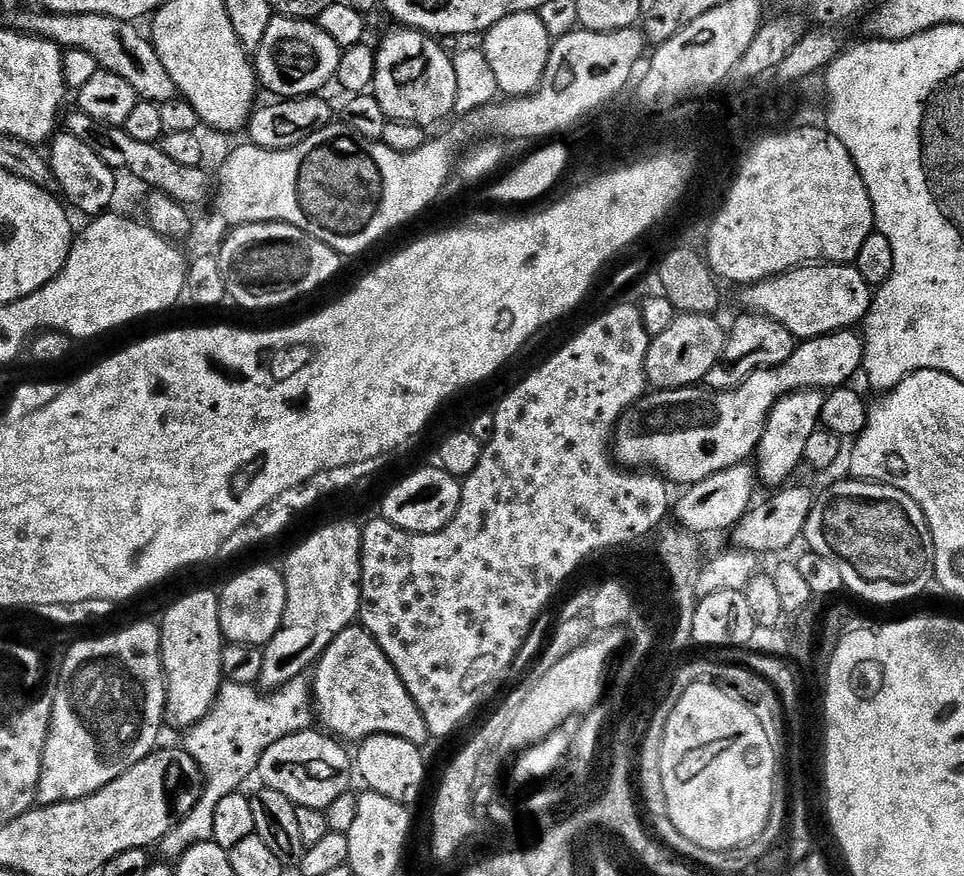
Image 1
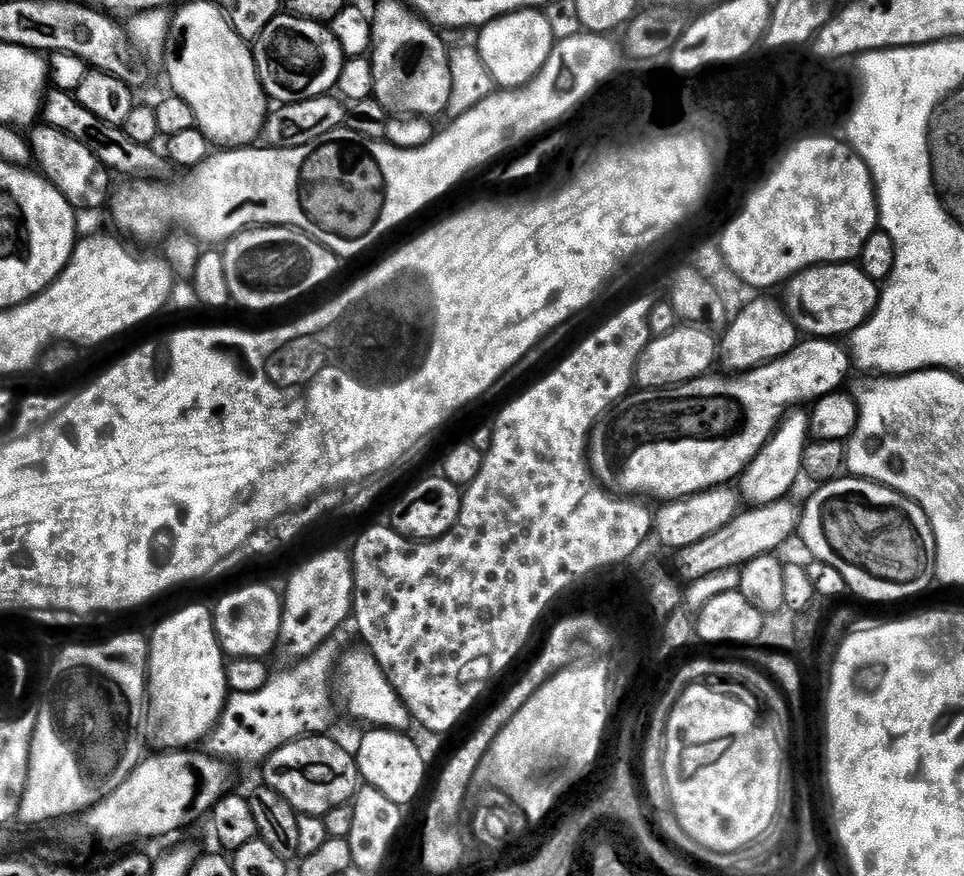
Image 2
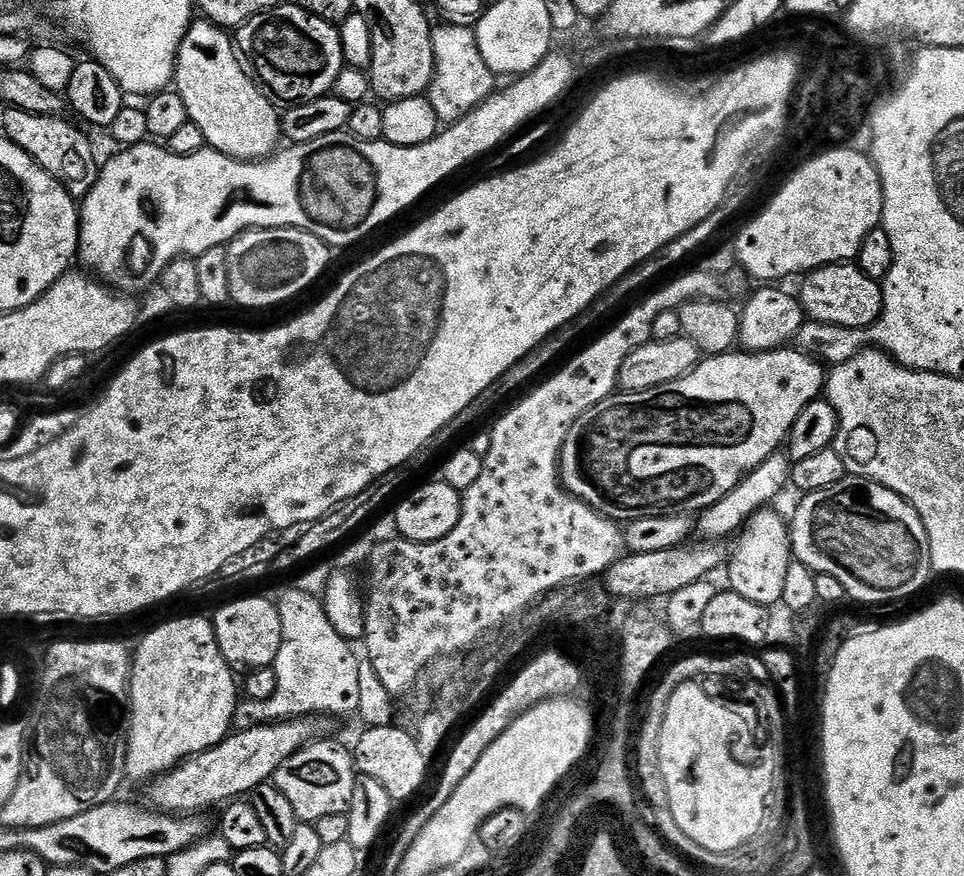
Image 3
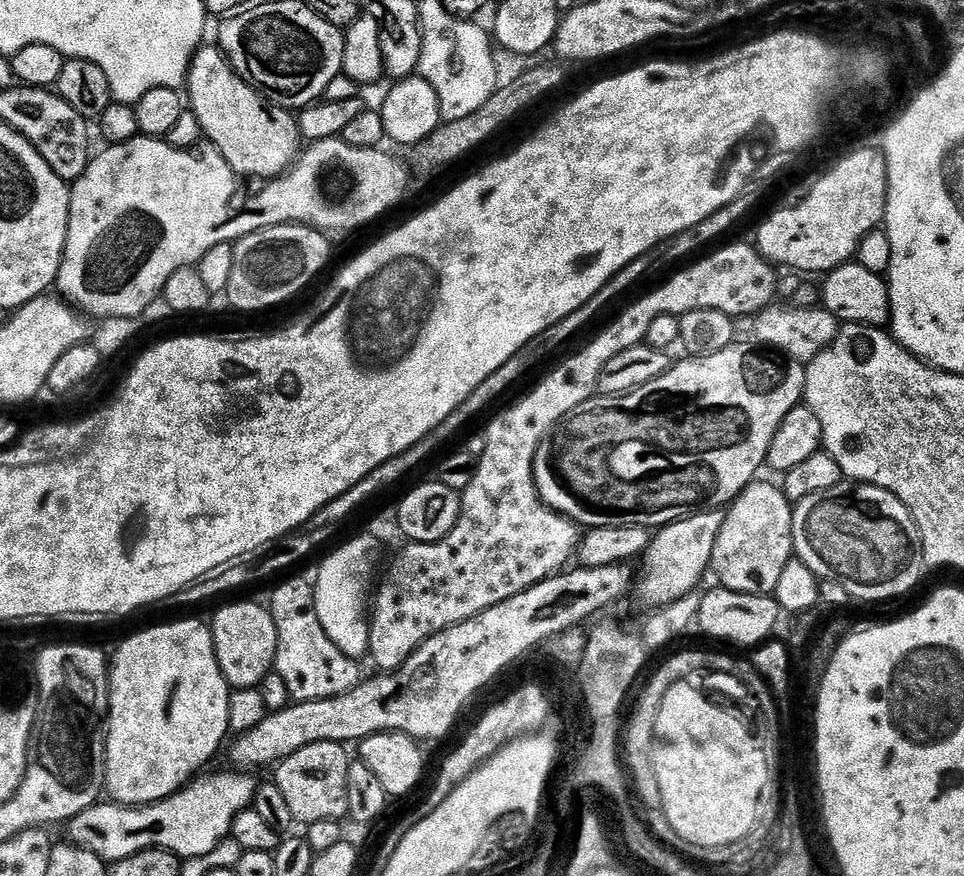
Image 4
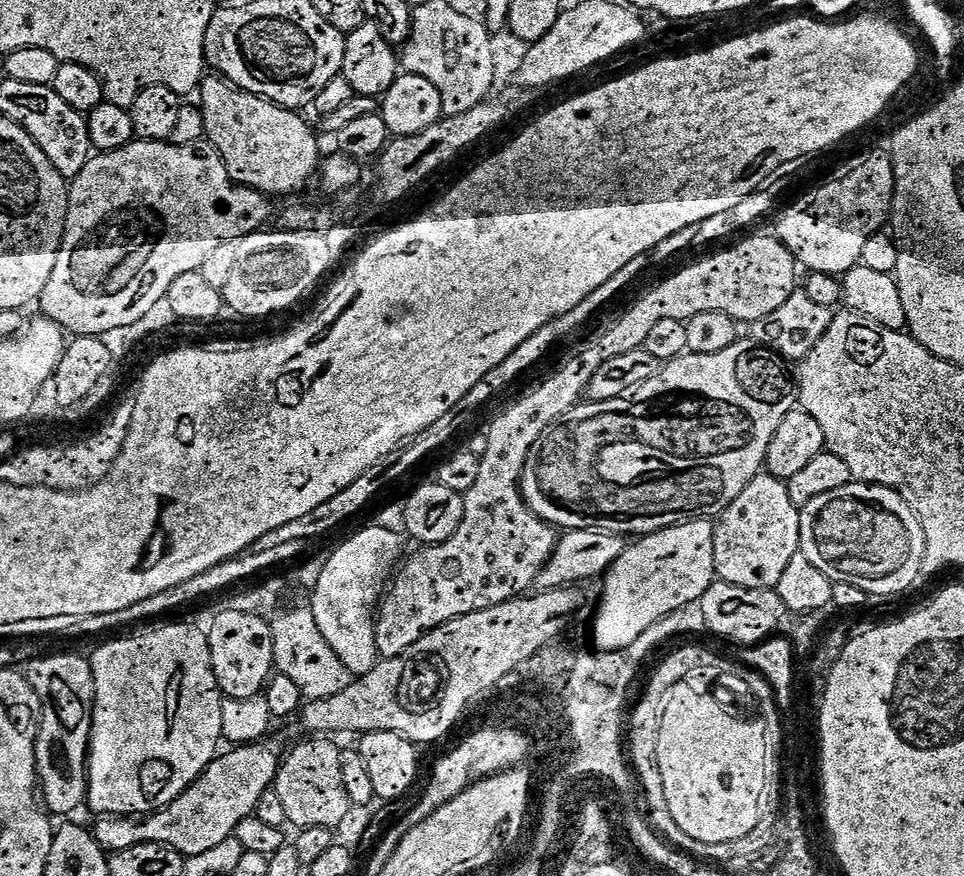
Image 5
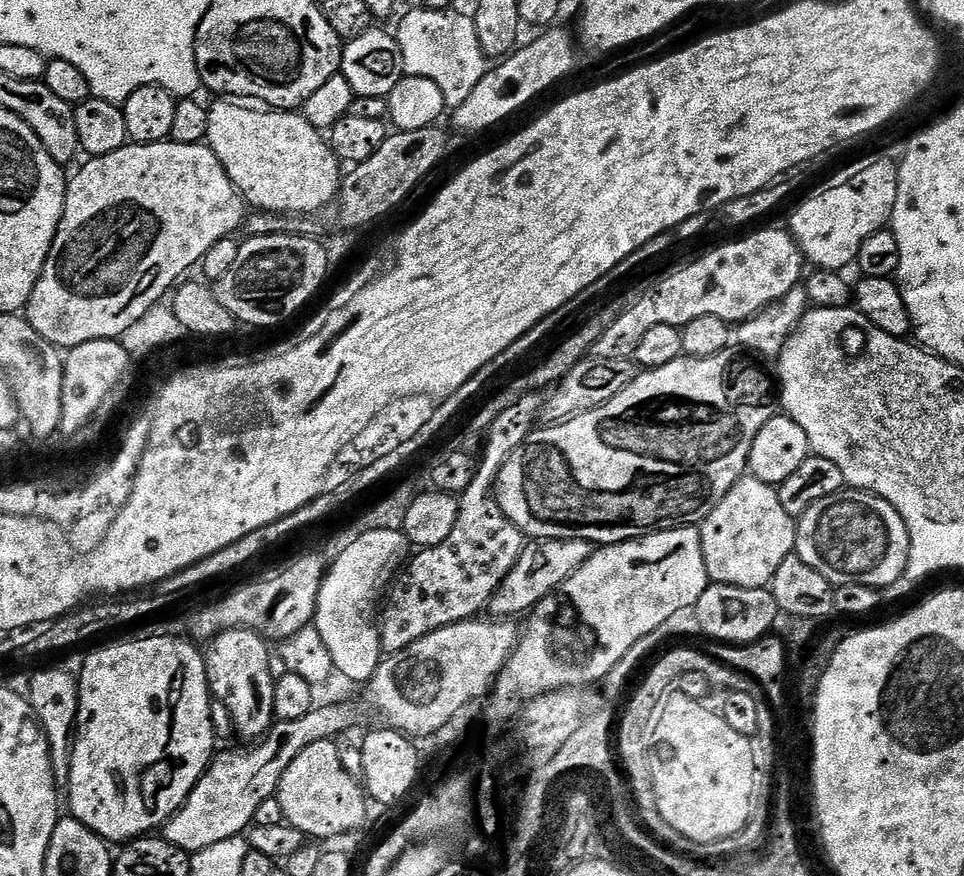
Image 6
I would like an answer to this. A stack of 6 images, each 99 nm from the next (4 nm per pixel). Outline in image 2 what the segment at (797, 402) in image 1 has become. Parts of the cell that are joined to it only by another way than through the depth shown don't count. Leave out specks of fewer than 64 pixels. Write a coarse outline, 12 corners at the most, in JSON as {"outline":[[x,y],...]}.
{"outline":[[793,410],[738,478],[749,505],[801,479],[808,412]]}

